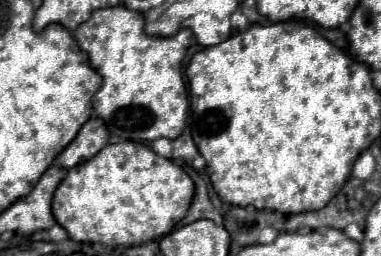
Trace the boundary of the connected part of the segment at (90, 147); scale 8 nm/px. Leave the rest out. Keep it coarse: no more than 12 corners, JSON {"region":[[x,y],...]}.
{"region":[[101,118],[83,124],[75,140],[55,158],[73,168],[107,146]]}

